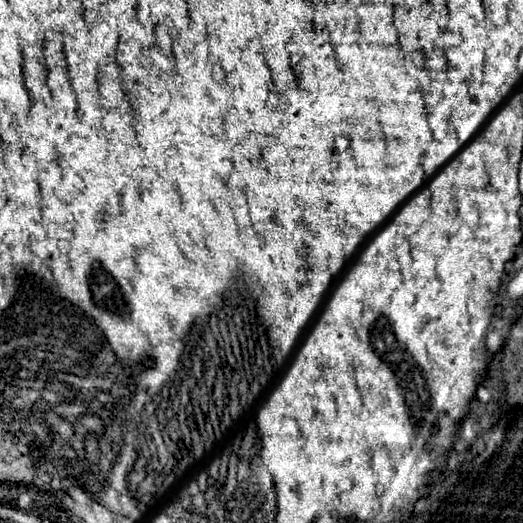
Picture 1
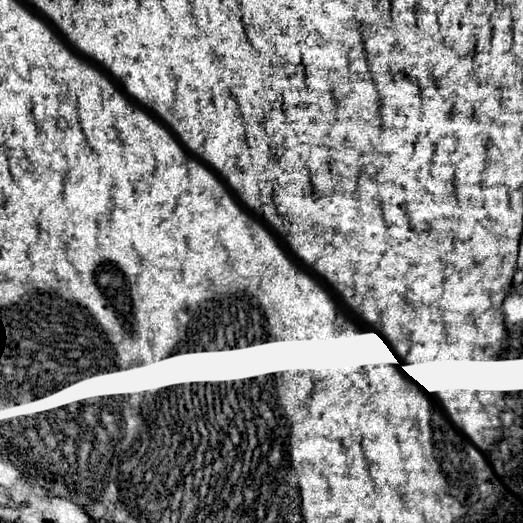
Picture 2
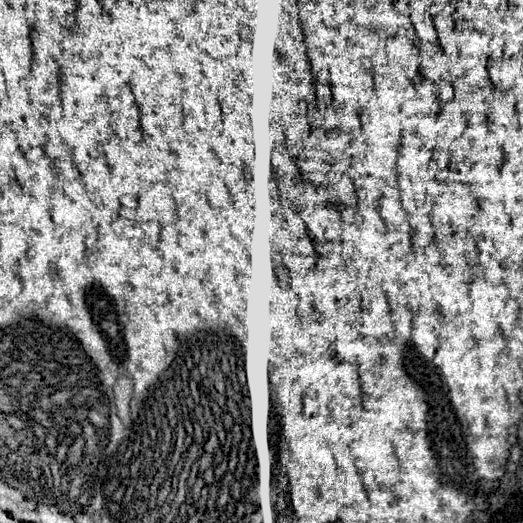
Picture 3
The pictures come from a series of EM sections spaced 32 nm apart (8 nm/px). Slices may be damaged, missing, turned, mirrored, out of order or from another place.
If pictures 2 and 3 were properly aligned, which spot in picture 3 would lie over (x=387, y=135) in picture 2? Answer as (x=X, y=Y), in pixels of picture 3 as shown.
(x=407, y=138)

